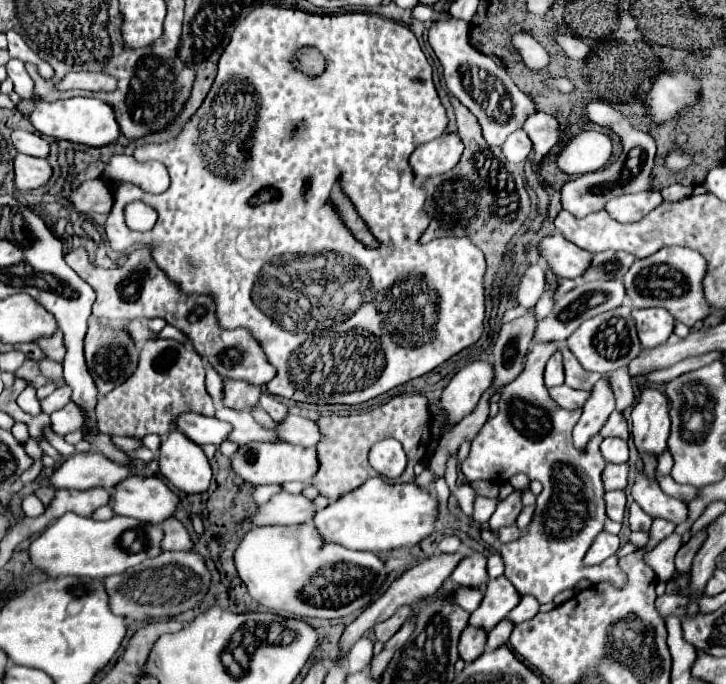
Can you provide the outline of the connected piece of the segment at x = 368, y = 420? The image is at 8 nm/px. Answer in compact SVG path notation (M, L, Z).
M400 395L392 397L388 403L358 415L328 415L320 417L318 425L324 433L324 441L316 447L320 457L320 469L316 477L312 477L312 485L320 491L322 497L336 501L340 495L356 489L364 481L372 477L380 477L370 465L368 465L368 451L376 441L382 441L386 437L398 439L404 447L404 453L408 457L408 467L400 477L400 483L412 483L414 481L414 465L422 461L426 455L426 447L432 441L430 435L430 411L428 411L428 399L424 395Z

